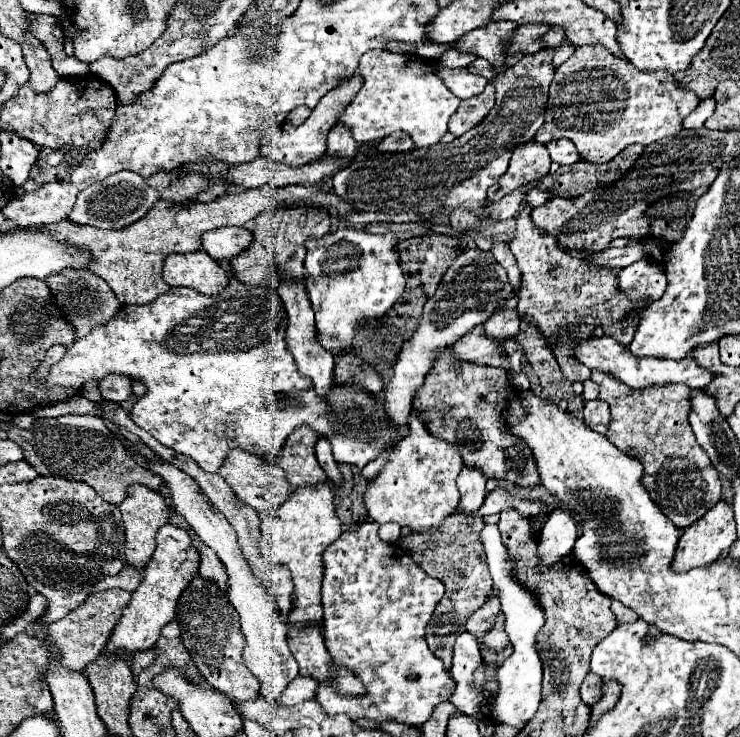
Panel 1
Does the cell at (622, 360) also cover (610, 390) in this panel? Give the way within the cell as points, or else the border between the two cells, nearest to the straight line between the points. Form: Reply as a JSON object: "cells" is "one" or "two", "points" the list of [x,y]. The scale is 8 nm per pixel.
{"cells":"two","points":[[592,371],[601,370],[601,372],[617,378],[617,380],[620,380],[624,385],[629,386],[633,390],[644,390],[653,386],[672,384]]}

